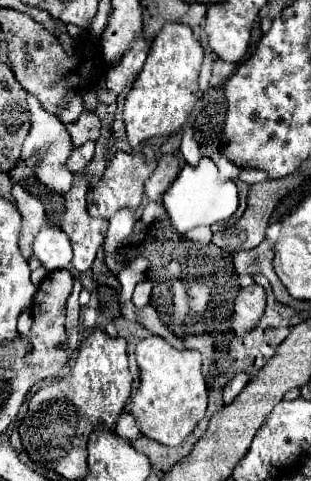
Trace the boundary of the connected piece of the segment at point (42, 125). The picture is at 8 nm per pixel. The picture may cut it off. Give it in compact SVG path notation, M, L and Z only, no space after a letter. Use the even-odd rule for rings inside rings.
M28 95L28 107L30 107L30 115L32 115L32 127L30 127L30 133L28 133L26 141L24 141L22 155L28 157L30 153L34 153L34 151L40 149L40 163L36 167L36 177L50 191L66 195L72 189L72 181L74 181L74 175L66 169L66 159L70 157L70 151L74 149L74 145L70 143L70 135L68 135L64 123L56 115L48 113L34 95Z

